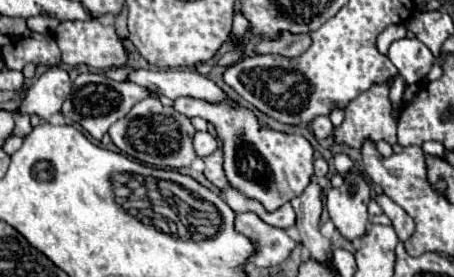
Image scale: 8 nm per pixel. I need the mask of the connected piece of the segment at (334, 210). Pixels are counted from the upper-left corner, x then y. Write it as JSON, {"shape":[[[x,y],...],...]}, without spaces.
{"shape":[[[349,172],[341,188],[327,192],[325,206],[331,222],[349,242],[365,236],[369,226],[367,202],[371,200],[371,190],[359,172]]]}

